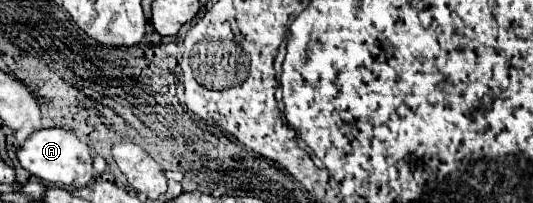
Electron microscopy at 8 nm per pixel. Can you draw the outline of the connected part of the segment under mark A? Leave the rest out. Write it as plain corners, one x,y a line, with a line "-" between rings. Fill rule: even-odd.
39,129
33,135
25,139
25,143
17,149
17,159
31,175
43,179
45,183
55,185
67,185
67,187
83,187
87,185
95,171
93,171
93,159
89,153
89,147
81,143
71,131
67,129

